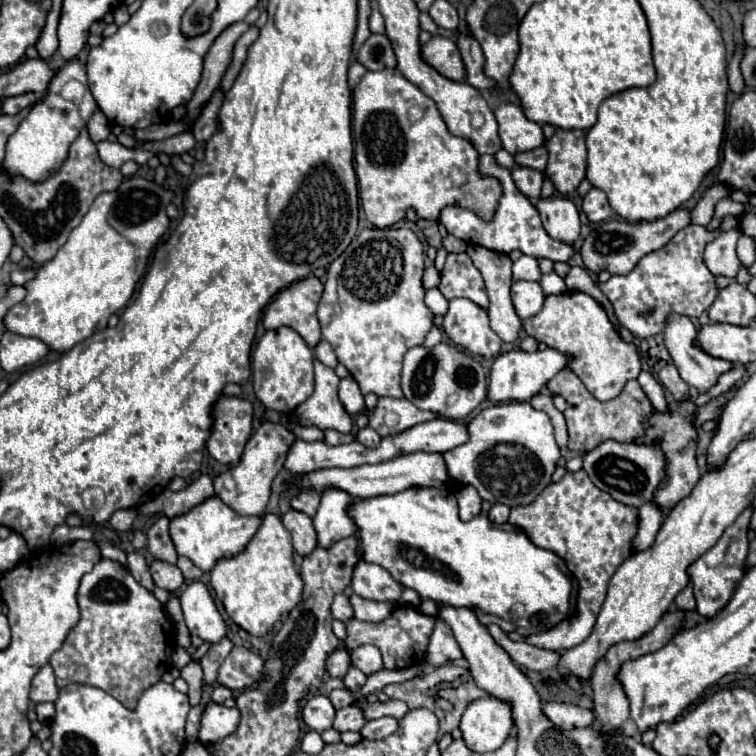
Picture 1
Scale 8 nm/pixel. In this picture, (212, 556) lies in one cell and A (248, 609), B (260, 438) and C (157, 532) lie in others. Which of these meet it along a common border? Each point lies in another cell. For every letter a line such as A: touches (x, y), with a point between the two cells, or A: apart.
A: touches (242, 550)
B: touches (233, 508)
C: touches (171, 539)

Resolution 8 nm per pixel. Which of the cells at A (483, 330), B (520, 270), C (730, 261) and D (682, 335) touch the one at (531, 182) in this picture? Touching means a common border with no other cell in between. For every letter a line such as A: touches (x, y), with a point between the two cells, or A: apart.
A: apart
B: apart
C: apart
D: apart

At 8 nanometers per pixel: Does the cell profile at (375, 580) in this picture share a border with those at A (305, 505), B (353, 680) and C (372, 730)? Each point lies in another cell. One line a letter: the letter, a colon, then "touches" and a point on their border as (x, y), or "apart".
A: apart
B: apart
C: apart

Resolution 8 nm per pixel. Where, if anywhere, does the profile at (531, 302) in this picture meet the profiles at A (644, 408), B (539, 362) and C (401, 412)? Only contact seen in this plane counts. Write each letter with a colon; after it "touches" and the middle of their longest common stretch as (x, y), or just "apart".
A: apart
B: apart
C: apart

